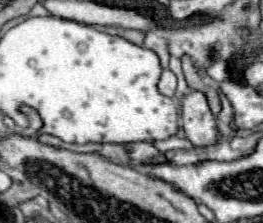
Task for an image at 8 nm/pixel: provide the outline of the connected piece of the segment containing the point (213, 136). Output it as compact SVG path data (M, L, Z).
M191 92L183 98L181 122L183 122L187 140L197 148L211 146L219 140L217 122L213 112L209 110L209 104L203 92Z

